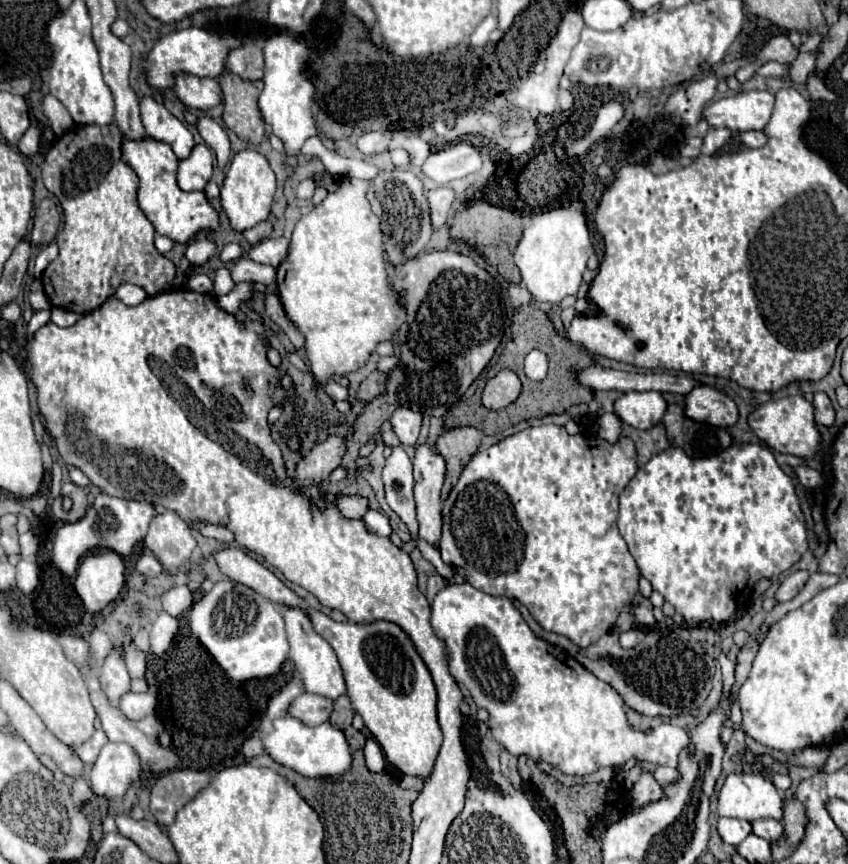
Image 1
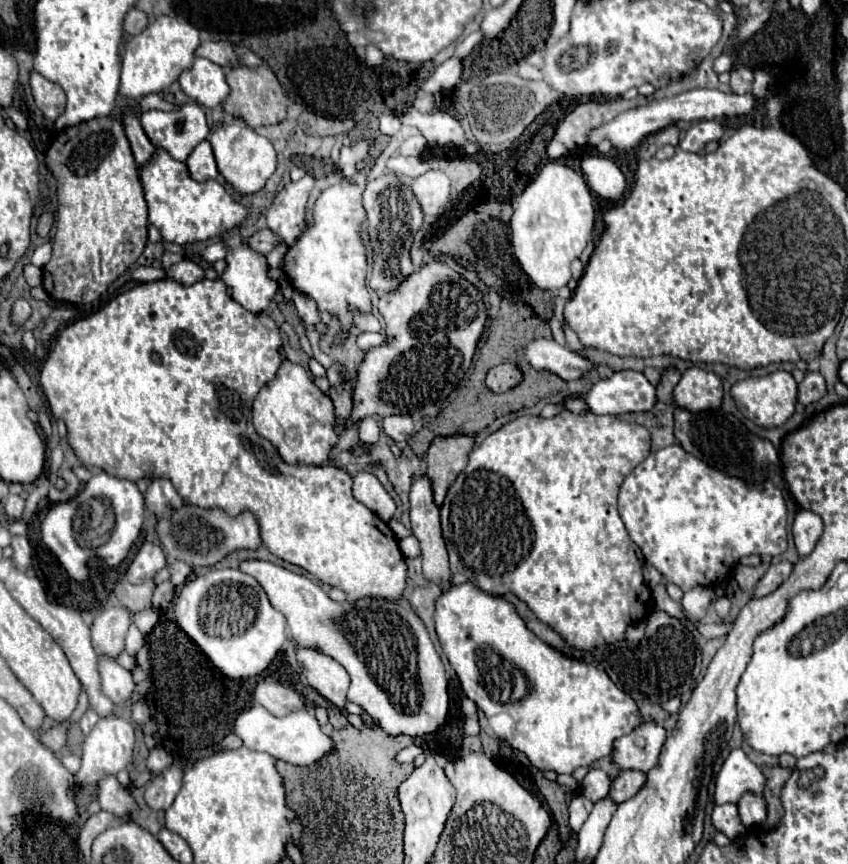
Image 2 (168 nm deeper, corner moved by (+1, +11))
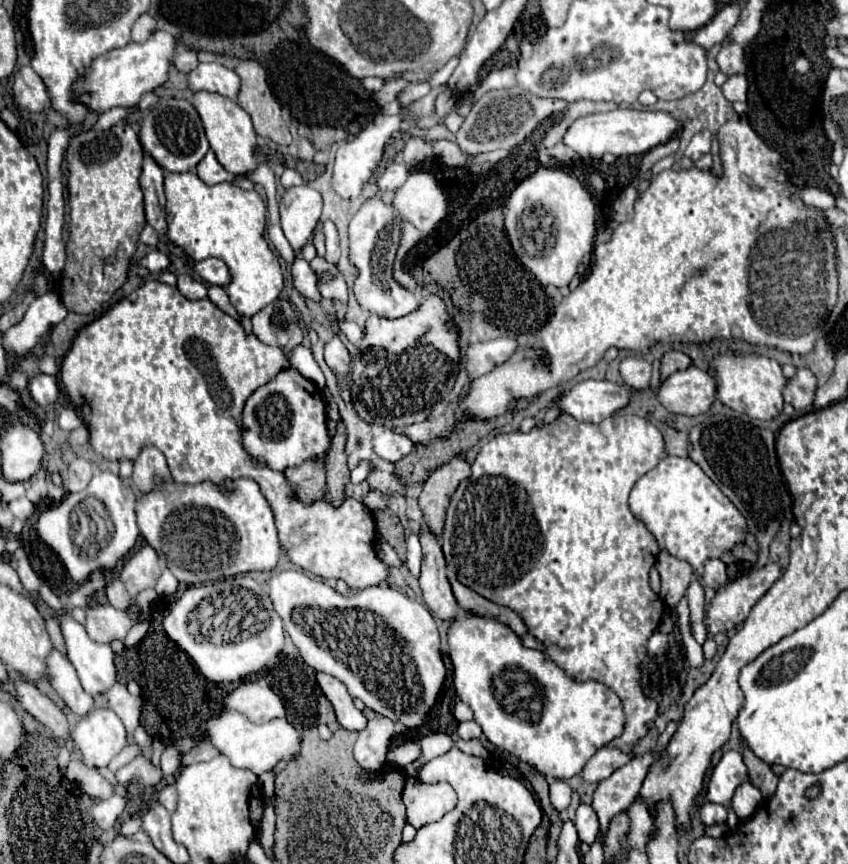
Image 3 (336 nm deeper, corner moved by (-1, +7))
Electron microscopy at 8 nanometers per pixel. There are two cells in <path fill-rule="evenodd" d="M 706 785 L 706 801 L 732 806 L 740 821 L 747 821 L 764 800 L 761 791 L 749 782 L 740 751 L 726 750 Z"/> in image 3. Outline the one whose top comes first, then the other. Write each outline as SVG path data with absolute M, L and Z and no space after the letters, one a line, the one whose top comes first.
M726 750L709 776L705 799L710 803L730 806L735 789L746 781L749 777L742 753Z
M742 782L735 789L730 806L735 811L740 821L747 821L764 800L763 794L751 782Z

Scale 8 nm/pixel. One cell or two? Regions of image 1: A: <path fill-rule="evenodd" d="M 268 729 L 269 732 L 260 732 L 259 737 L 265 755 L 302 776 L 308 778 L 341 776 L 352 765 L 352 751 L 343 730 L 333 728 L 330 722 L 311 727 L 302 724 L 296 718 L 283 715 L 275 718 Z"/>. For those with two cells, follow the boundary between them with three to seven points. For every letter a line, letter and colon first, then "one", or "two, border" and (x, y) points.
A: one

